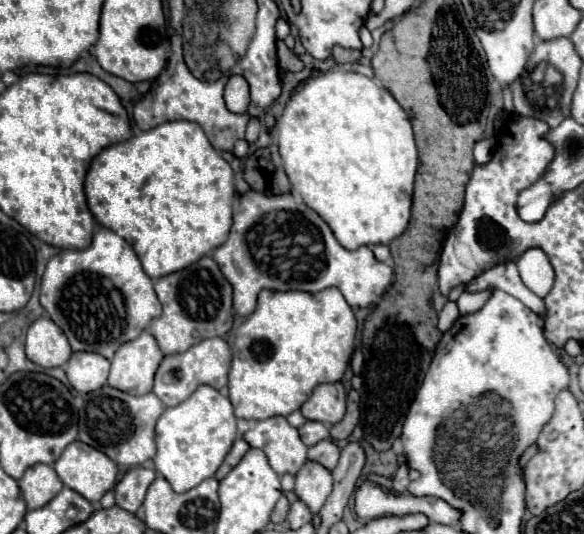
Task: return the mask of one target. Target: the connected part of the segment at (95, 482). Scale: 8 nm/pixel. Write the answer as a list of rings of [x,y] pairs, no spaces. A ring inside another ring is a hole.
[[[73,441],[53,467],[63,485],[77,491],[91,503],[97,503],[115,487],[119,473],[117,465],[105,453],[81,441]]]

